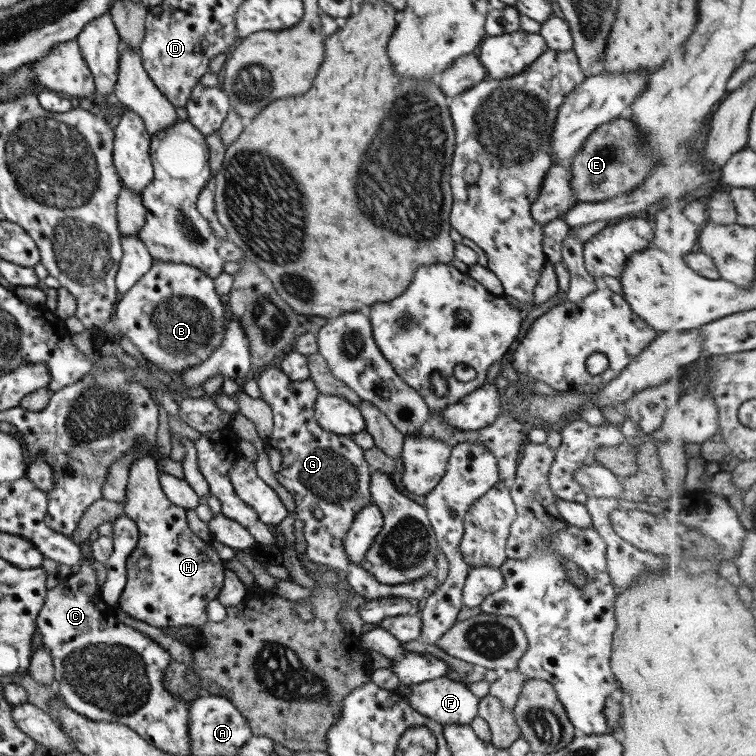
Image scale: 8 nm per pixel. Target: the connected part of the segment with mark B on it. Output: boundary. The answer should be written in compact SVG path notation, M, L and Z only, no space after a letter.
M152 261L149 270L138 282L119 296L114 312L106 325L103 328L92 329L97 345L95 351L99 354L99 347L104 340L117 342L119 337L116 332L122 332L123 336L127 336L129 342L137 348L142 358L147 359L153 366L157 366L157 370L163 370L163 372L185 370L203 362L219 346L224 335L227 313L224 297L215 292L212 278L209 278L202 270L184 264Z

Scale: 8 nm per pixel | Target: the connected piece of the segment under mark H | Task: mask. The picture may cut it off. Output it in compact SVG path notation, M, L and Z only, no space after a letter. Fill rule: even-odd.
M147 454L128 468L123 515L136 525L139 538L127 558L126 583L117 606L131 618L161 630L181 626L199 629L208 622L205 606L218 595L225 568L211 543L200 540L187 527L186 511L165 498L159 486L156 461L155 456ZM143 554L149 556L152 576L149 584L135 570L135 562Z

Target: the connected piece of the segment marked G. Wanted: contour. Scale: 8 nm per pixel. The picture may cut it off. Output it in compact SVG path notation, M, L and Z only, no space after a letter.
M277 367L263 368L254 375L260 399L270 406L273 415L271 436L262 442L267 455L269 466L275 480L293 497L295 503L295 517L303 522L302 534L306 542L305 557L315 565L327 565L343 577L347 578L351 587L350 592L359 596L363 602L369 602L379 597L405 597L406 599L429 598L440 585L434 573L427 573L424 577L408 583L386 585L377 582L373 576L353 565L343 554L342 540L354 520L354 517L365 506L371 505L369 479L372 469L364 461L364 450L359 448L349 436L339 436L323 430L316 422L313 412L315 399L320 392L315 383L307 378L302 381L291 381Z

